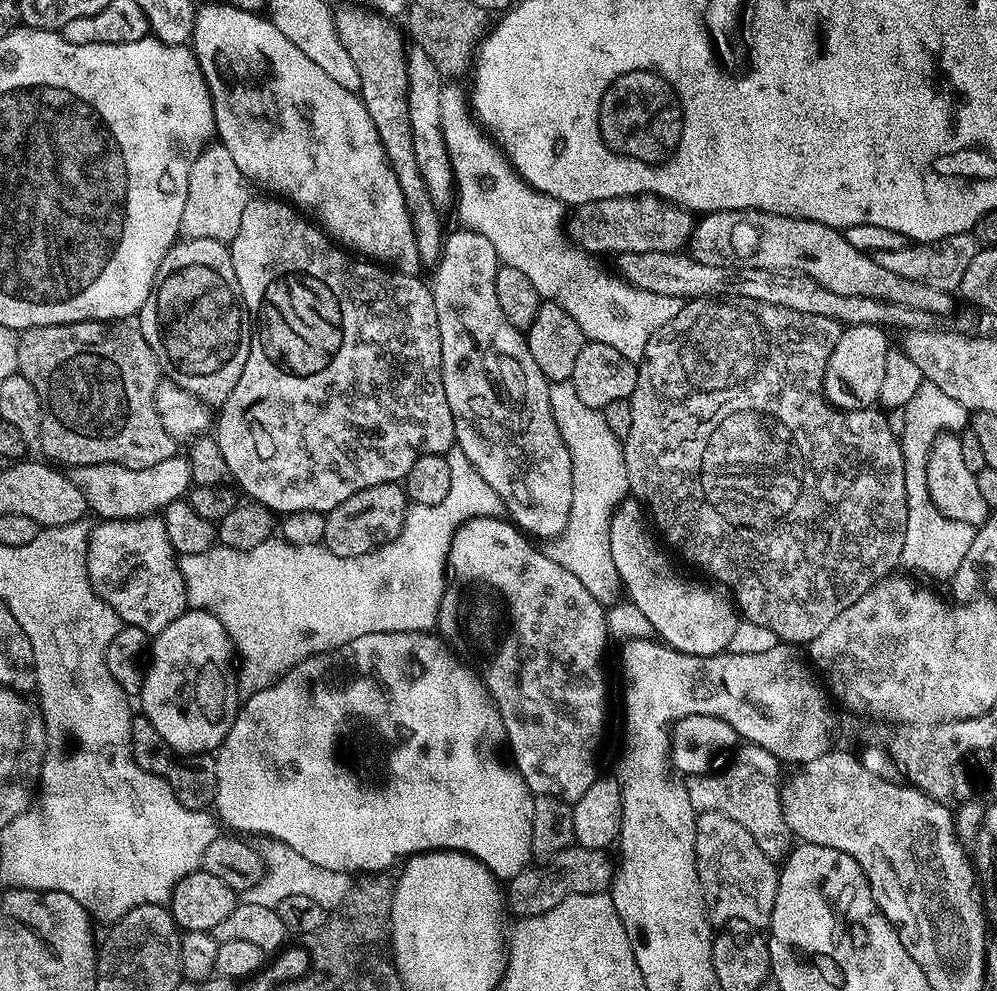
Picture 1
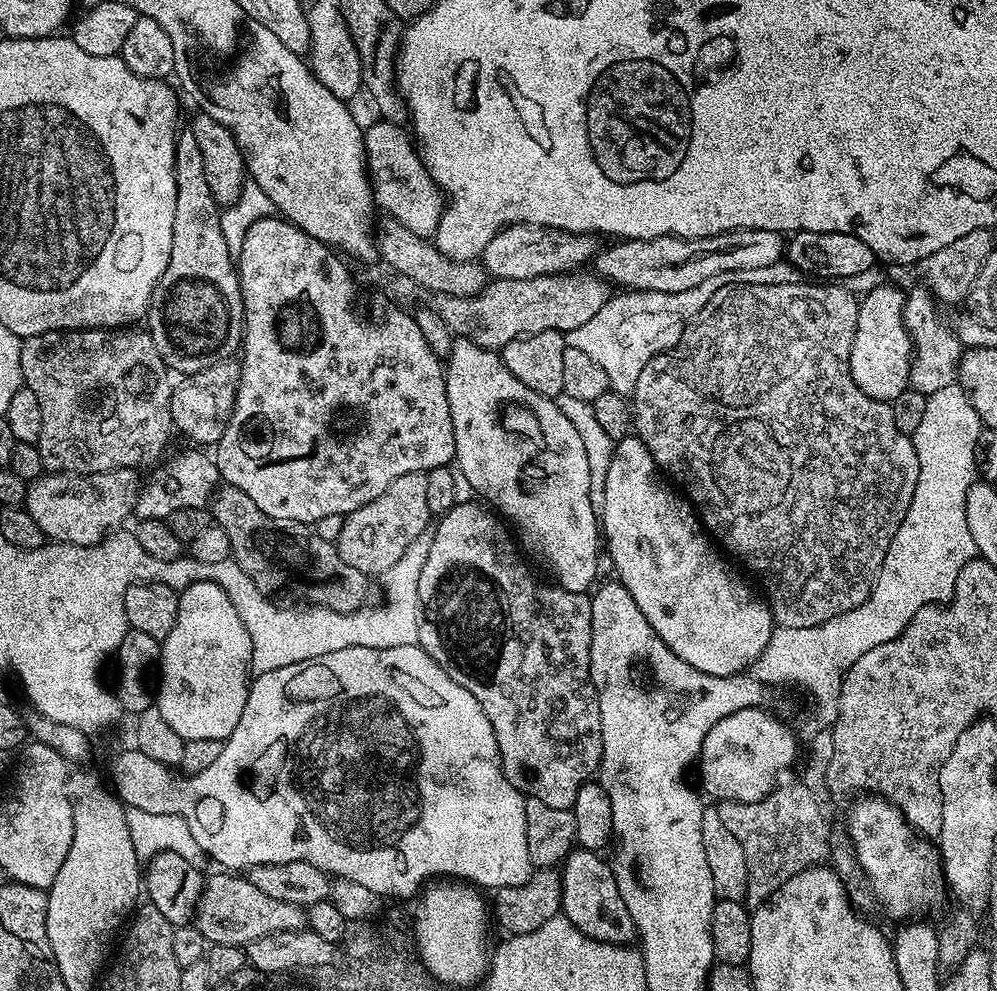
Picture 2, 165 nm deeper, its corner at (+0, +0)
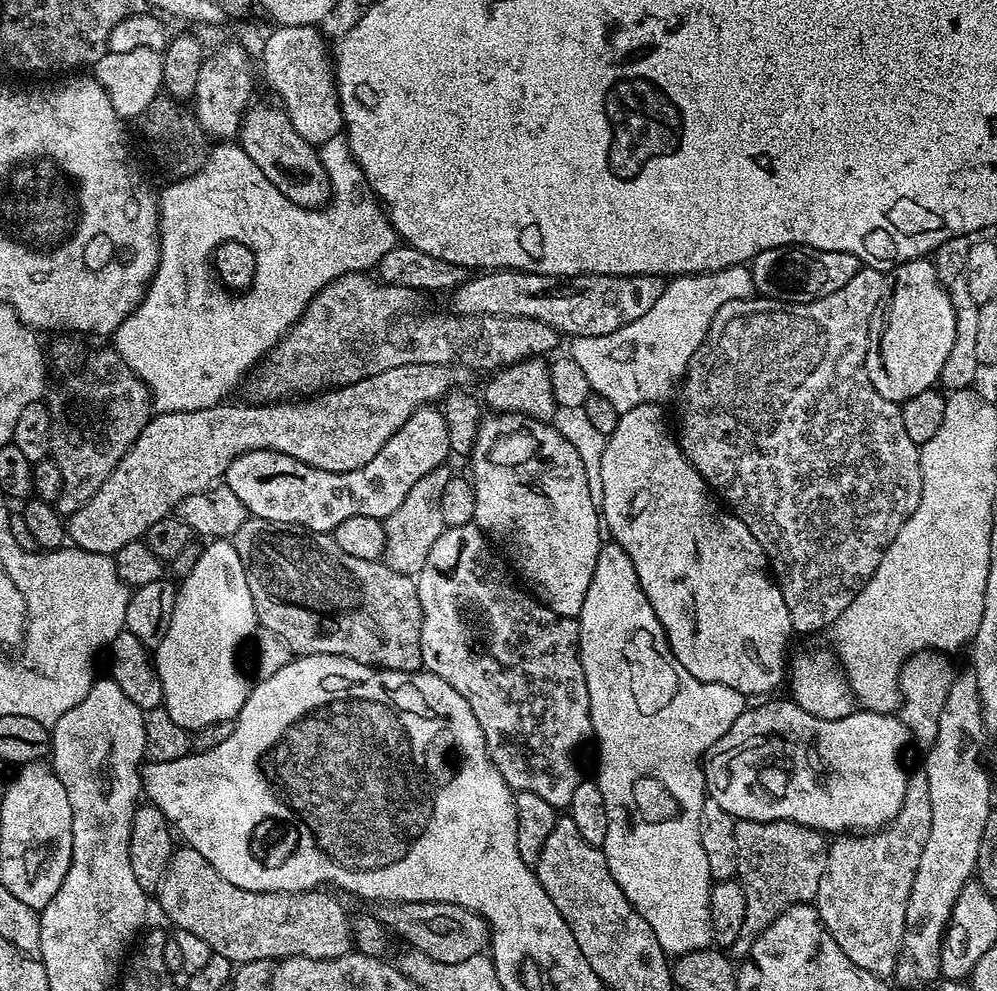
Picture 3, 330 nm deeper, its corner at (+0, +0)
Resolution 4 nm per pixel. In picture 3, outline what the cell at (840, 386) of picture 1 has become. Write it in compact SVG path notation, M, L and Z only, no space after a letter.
M921 258L900 264L894 269L893 278L890 280L890 299L888 304L888 317L880 328L880 333L875 333L874 342L869 343L866 370L870 374L870 382L874 382L874 390L882 394L882 398L890 398L890 402L902 405L905 400L926 390L936 388L942 366L954 346L956 333L956 315L954 302L950 298L948 289L940 280L940 275L935 263L931 259Z

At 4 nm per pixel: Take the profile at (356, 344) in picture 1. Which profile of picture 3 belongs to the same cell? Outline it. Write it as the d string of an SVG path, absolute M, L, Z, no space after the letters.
M425 406L414 410L406 426L402 426L402 430L398 430L398 434L394 434L394 438L390 438L390 442L386 442L386 446L382 446L382 450L378 450L378 454L358 470L318 470L306 466L304 460L263 448L243 452L234 458L222 480L226 487L238 494L238 498L242 498L252 516L331 534L338 522L346 518L361 516L384 521L398 510L398 506L402 506L402 502L406 502L406 494L410 494L414 482L430 474L430 470L441 467L451 452L443 411L436 406Z

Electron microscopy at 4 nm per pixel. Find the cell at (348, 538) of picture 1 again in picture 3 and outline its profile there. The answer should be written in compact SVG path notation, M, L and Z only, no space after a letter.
M448 466L430 470L430 474L414 482L410 494L406 494L406 502L402 502L402 506L398 506L394 514L382 521L386 534L383 559L391 568L398 570L398 574L415 577L426 563L426 557L430 555L430 546L434 546L434 542L438 542L438 538L444 533L442 493L446 491L446 482L450 482L453 474L453 469L448 469Z

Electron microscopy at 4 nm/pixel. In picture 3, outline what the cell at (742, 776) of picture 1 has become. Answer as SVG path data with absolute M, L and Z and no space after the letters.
M737 820L734 842L738 842L736 876L746 894L746 918L742 918L742 934L738 934L730 952L733 957L744 958L758 934L762 934L778 914L795 904L815 901L818 882L824 880L829 841L825 833L792 820Z

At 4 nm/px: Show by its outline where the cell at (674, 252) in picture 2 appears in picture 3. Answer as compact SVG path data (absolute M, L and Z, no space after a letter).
M488 270L473 275L451 293L453 313L461 316L517 316L546 322L546 326L568 338L577 336L601 336L622 330L624 324L642 318L656 299L664 293L665 281L659 276L607 276L606 274L582 274L581 276L547 276L537 272L515 270Z

